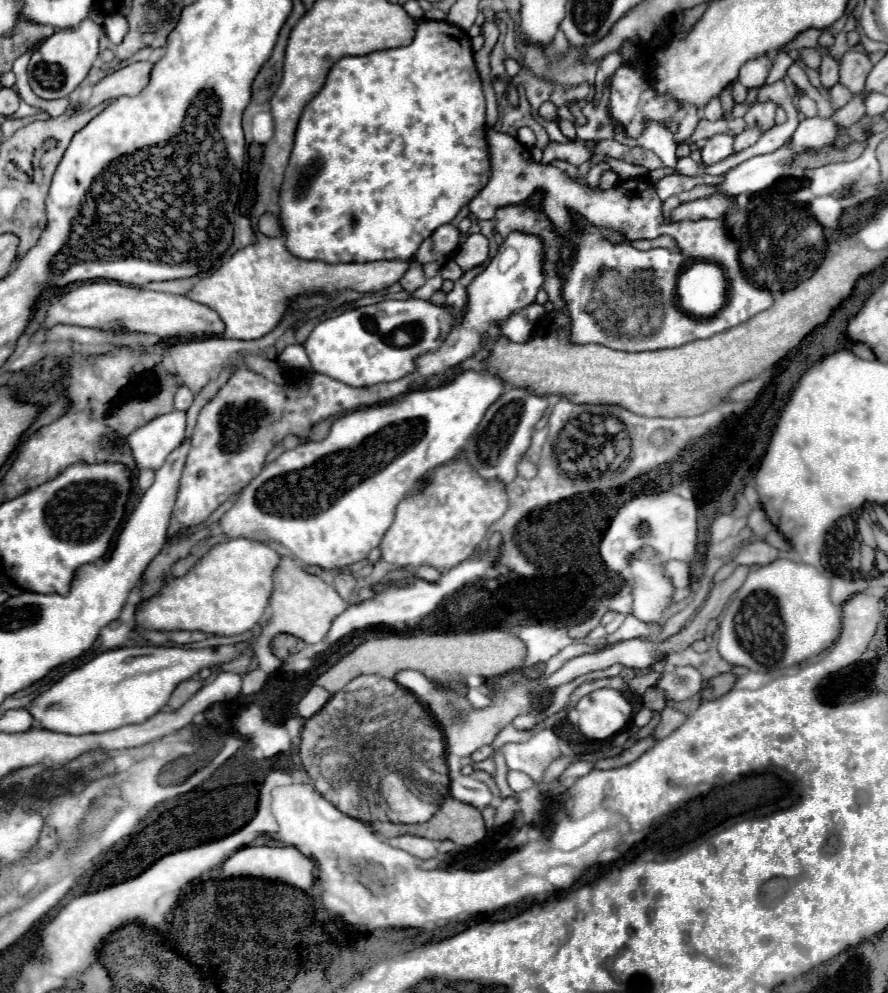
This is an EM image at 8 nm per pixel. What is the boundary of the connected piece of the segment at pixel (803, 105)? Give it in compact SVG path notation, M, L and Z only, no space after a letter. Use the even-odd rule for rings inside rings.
M806 94L798 96L798 110L800 110L804 116L816 116L816 104L814 104L814 100L810 100Z

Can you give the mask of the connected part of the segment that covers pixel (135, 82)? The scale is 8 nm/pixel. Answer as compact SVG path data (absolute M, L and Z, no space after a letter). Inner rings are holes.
M134 62L130 66L124 66L124 68L108 74L108 76L104 76L92 88L92 96L84 104L74 108L74 112L94 108L106 100L116 100L120 96L138 94L144 88L144 84L148 84L148 72L150 70L152 70L152 62Z

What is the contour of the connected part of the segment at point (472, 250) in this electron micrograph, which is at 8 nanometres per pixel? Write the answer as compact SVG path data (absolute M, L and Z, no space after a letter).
M470 234L456 254L456 264L466 272L488 258L488 238L482 234Z

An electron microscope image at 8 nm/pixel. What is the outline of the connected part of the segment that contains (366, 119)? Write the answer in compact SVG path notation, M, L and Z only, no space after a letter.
M422 20L418 24L414 42L410 46L372 52L366 58L360 56L344 56L334 64L326 78L326 86L312 98L312 102L304 108L296 140L292 148L292 156L288 168L284 172L284 180L280 186L280 224L286 232L286 248L292 256L300 260L320 260L326 264L338 262L374 262L374 260L412 260L420 244L432 236L436 228L454 220L458 210L468 204L482 188L488 184L492 166L490 154L486 144L484 132L484 116L486 116L486 102L482 92L482 82L478 70L474 66L470 38L464 30L448 24L448 22L434 22Z

